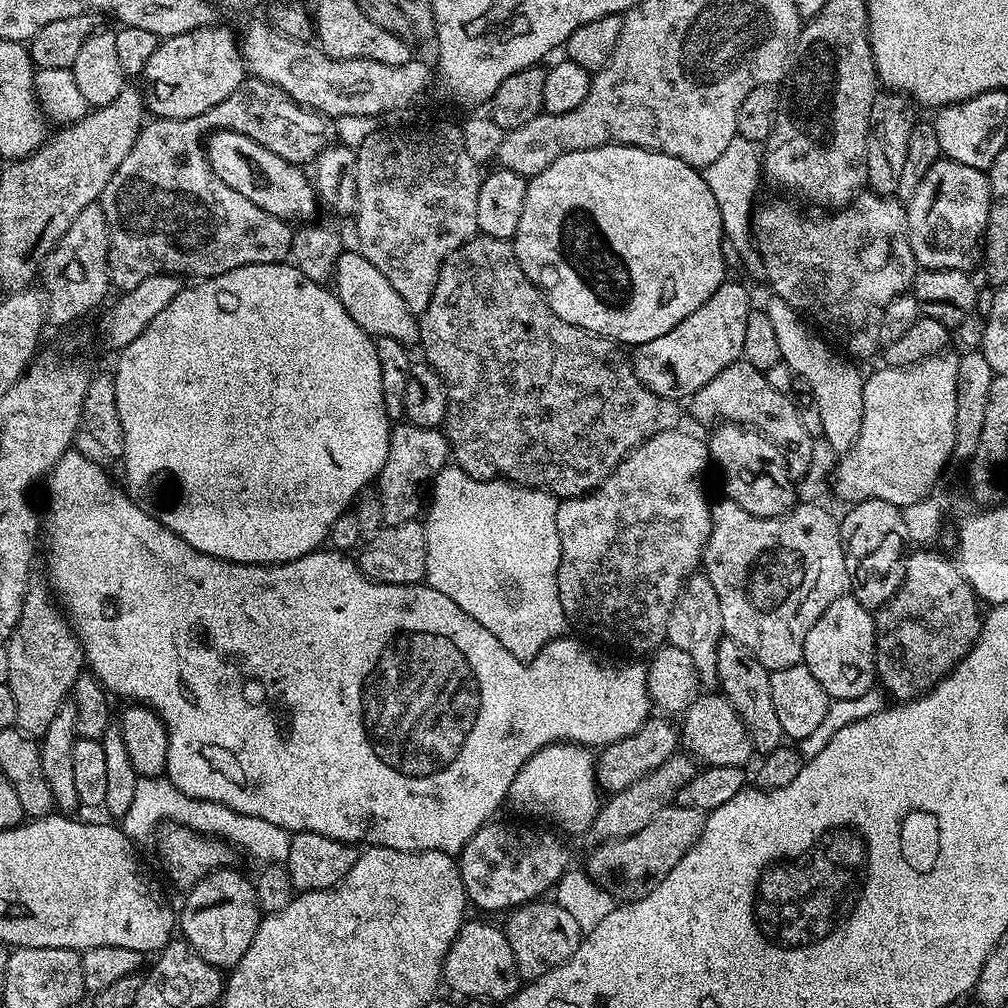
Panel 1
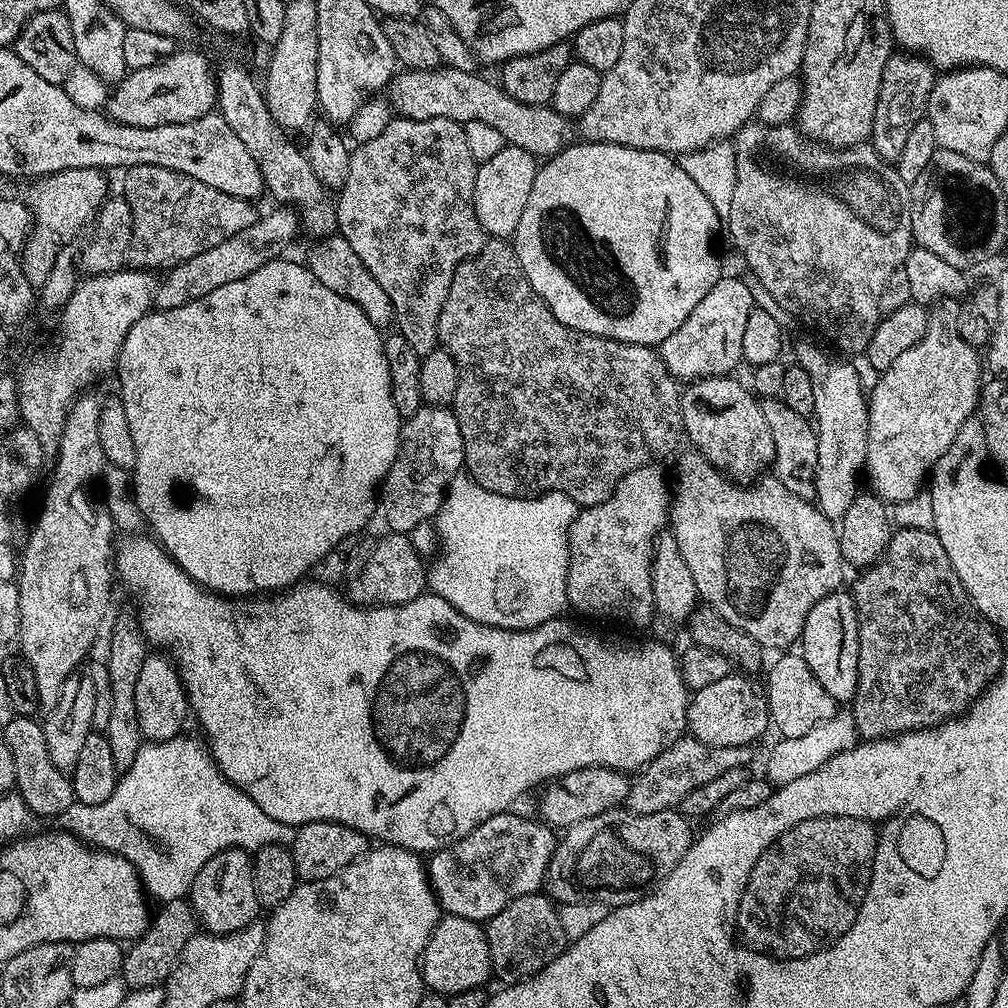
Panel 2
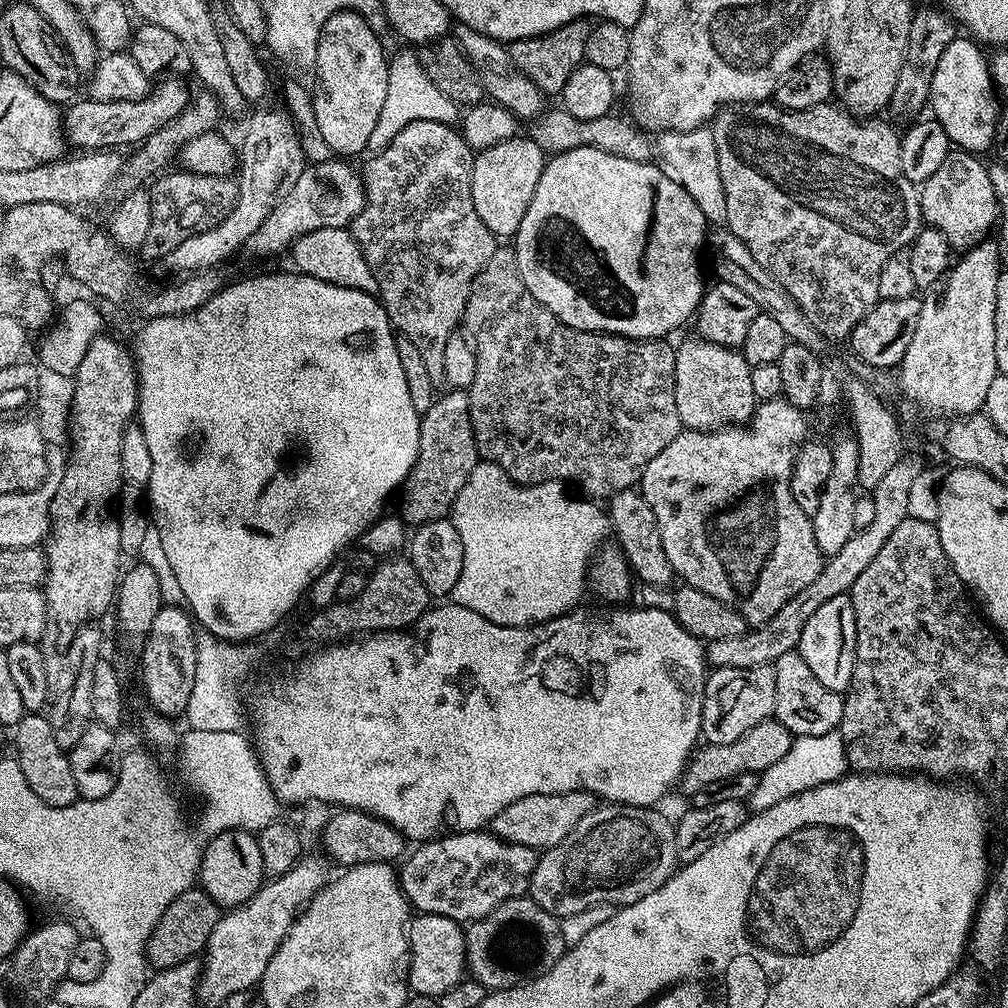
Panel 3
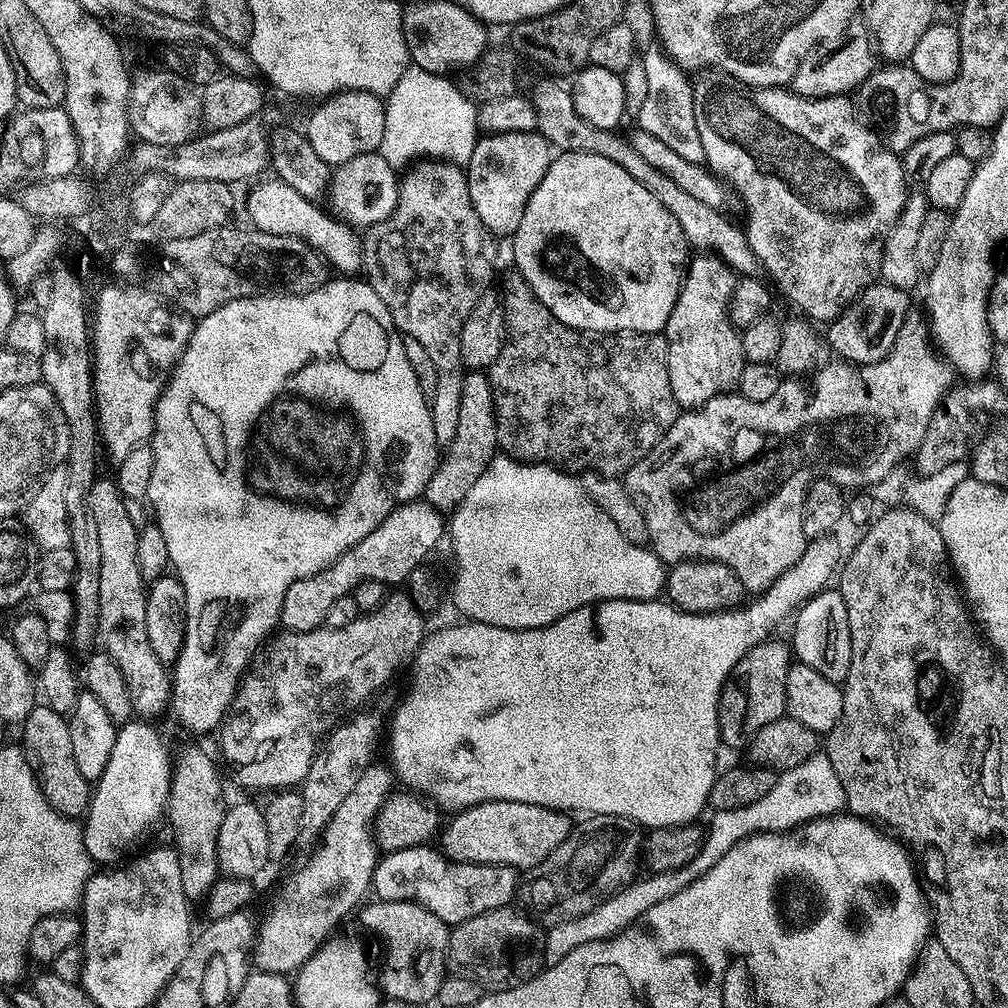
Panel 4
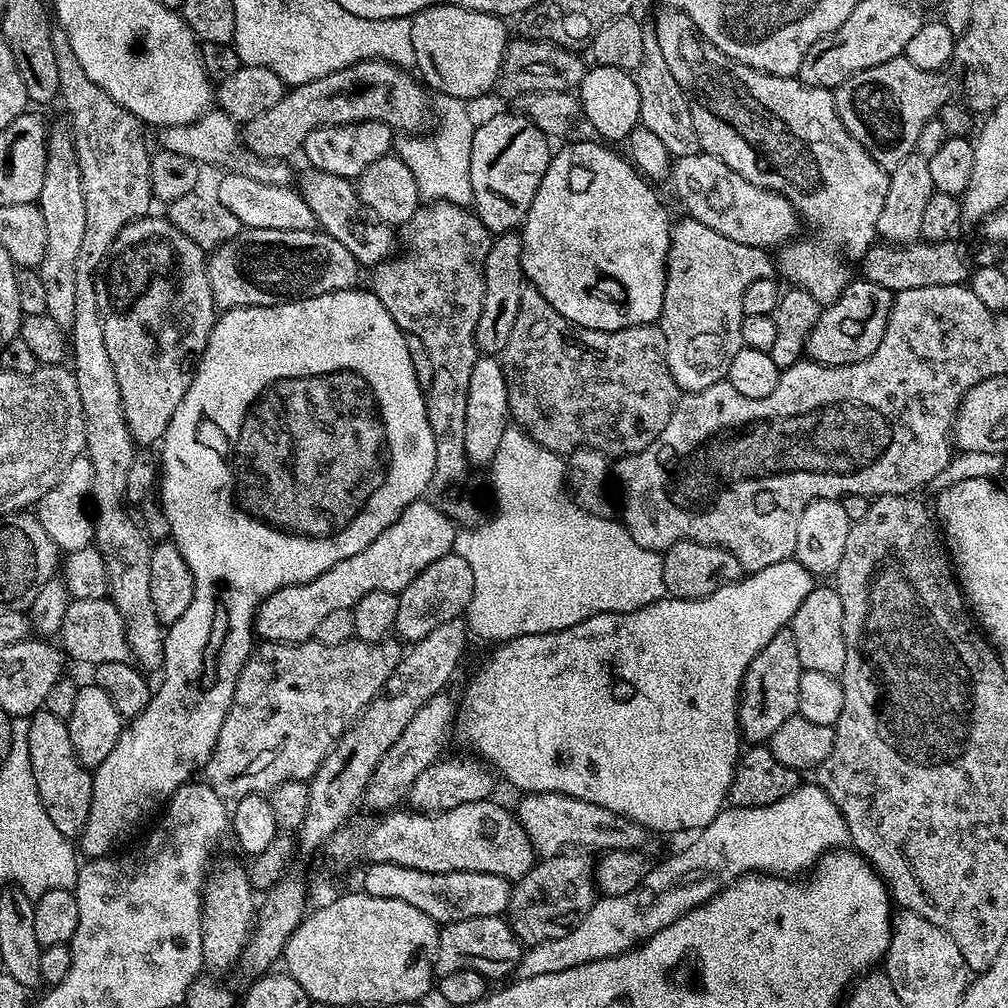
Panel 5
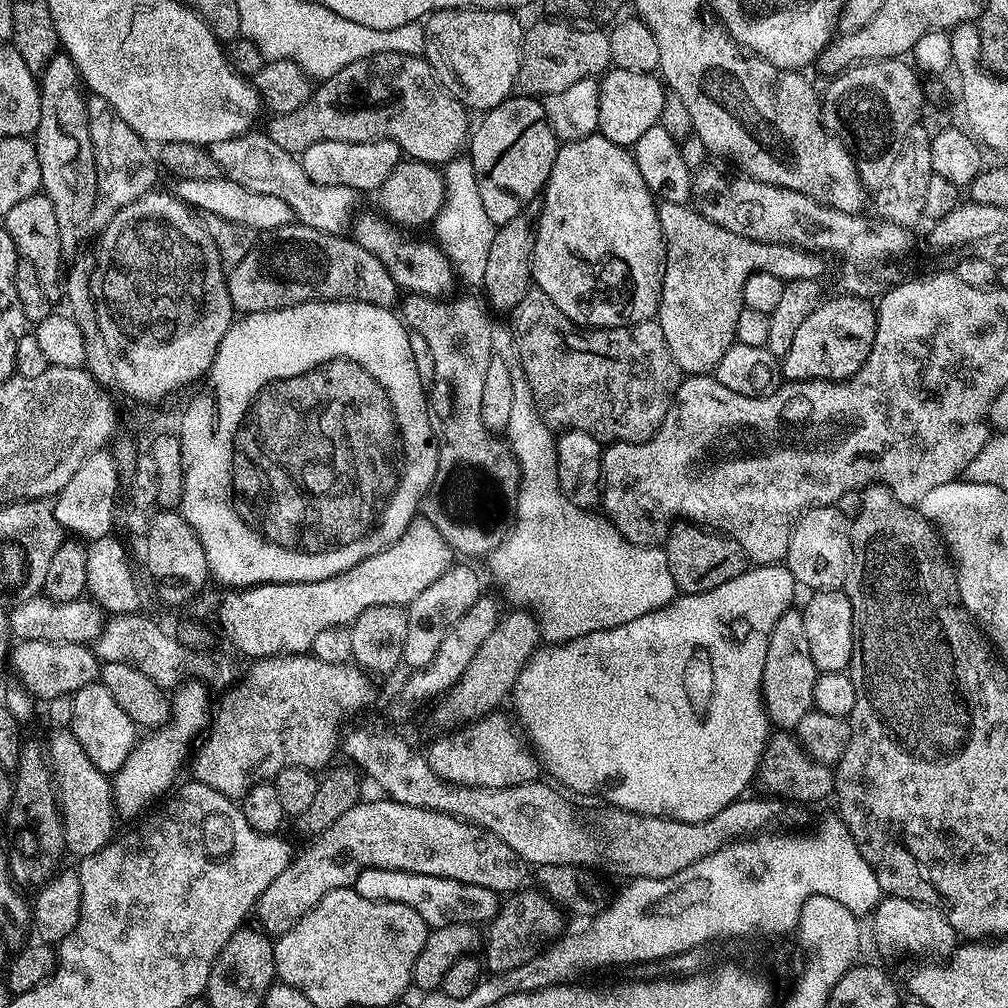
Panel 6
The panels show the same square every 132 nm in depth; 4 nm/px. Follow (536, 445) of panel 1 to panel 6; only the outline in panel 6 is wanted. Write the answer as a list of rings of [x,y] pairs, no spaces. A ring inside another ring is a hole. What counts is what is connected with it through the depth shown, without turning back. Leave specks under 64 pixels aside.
[[[529,288],[526,298],[510,314],[510,331],[522,362],[532,400],[553,430],[582,430],[610,444],[641,444],[660,429],[676,397],[682,379],[680,368],[666,346],[666,334],[655,319],[628,324],[624,328],[589,328],[575,324],[540,288]]]

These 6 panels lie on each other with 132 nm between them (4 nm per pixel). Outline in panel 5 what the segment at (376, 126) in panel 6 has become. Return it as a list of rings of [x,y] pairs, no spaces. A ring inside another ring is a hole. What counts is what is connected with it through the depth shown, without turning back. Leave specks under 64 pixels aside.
[[[360,60],[354,66],[326,74],[326,78],[314,78],[314,82],[289,87],[278,106],[270,106],[270,110],[243,125],[243,143],[247,151],[262,160],[284,162],[289,159],[287,156],[295,152],[297,155],[303,149],[306,134],[332,124],[363,124],[366,120],[377,120],[389,124],[400,134],[419,133],[419,128],[428,124],[429,93],[412,75],[409,69],[396,68],[389,60]]]

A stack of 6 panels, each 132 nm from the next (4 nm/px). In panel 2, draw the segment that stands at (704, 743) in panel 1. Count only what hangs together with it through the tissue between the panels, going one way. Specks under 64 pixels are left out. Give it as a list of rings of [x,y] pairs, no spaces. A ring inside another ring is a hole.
[[[733,674],[727,676],[726,678],[721,678],[718,682],[713,682],[710,686],[702,686],[701,688],[695,689],[691,693],[690,699],[688,701],[688,726],[687,731],[691,733],[691,735],[695,736],[697,740],[701,740],[702,742],[706,742],[710,746],[752,746],[755,745],[755,740],[759,738],[760,735],[763,734],[764,731],[769,731],[770,721],[768,718],[768,697],[764,694],[763,687],[751,684],[748,680],[749,677],[744,674]]]

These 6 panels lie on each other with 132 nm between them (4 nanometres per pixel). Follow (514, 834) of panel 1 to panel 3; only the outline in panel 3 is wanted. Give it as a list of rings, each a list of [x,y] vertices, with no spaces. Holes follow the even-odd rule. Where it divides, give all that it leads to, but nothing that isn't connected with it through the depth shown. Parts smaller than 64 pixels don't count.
[[[488,830],[445,834],[413,848],[398,868],[400,888],[409,905],[420,914],[429,912],[461,922],[481,920],[507,900],[523,897],[538,859],[537,849],[502,840]]]

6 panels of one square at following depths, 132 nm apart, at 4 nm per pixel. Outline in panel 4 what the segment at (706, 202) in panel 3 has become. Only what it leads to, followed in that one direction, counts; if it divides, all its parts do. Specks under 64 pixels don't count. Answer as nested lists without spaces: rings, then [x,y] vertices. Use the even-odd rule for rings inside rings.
[[[659,47],[643,49],[642,60],[644,56],[644,101],[640,104],[640,120],[638,127],[646,130],[646,134],[654,134],[654,138],[659,138],[661,142],[666,142],[670,150],[674,150],[681,158],[686,158],[686,162],[694,164],[704,164],[704,151],[702,150],[702,138],[698,138],[698,122],[694,122],[694,91],[693,81],[689,73],[683,68],[673,64],[669,57],[665,56]]]

